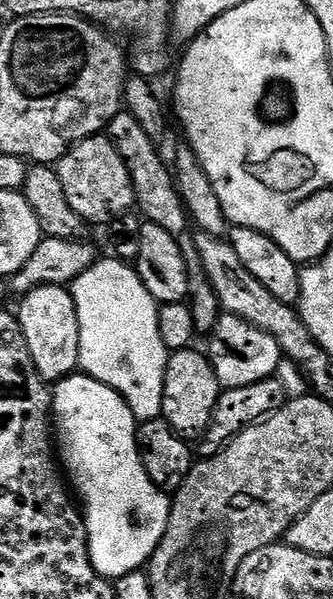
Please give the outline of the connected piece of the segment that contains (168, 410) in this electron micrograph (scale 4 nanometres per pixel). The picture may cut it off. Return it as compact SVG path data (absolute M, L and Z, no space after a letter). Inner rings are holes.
M196 347L175 350L168 358L166 379L162 391L162 417L170 423L175 433L185 439L200 439L207 434L214 407L221 395L220 384L214 375L214 367L207 356Z

